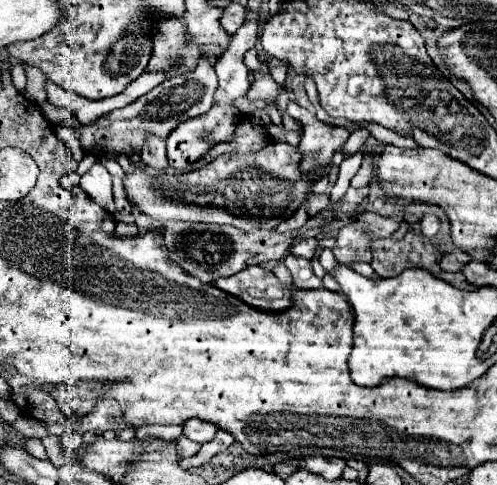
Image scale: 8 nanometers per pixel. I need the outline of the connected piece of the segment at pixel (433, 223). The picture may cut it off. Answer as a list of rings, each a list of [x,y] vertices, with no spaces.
[[[433,213],[425,215],[425,217],[421,219],[421,233],[423,233],[423,237],[425,237],[425,239],[431,239],[431,237],[437,233],[439,223],[441,223],[441,221],[439,221],[437,215],[433,215]]]

